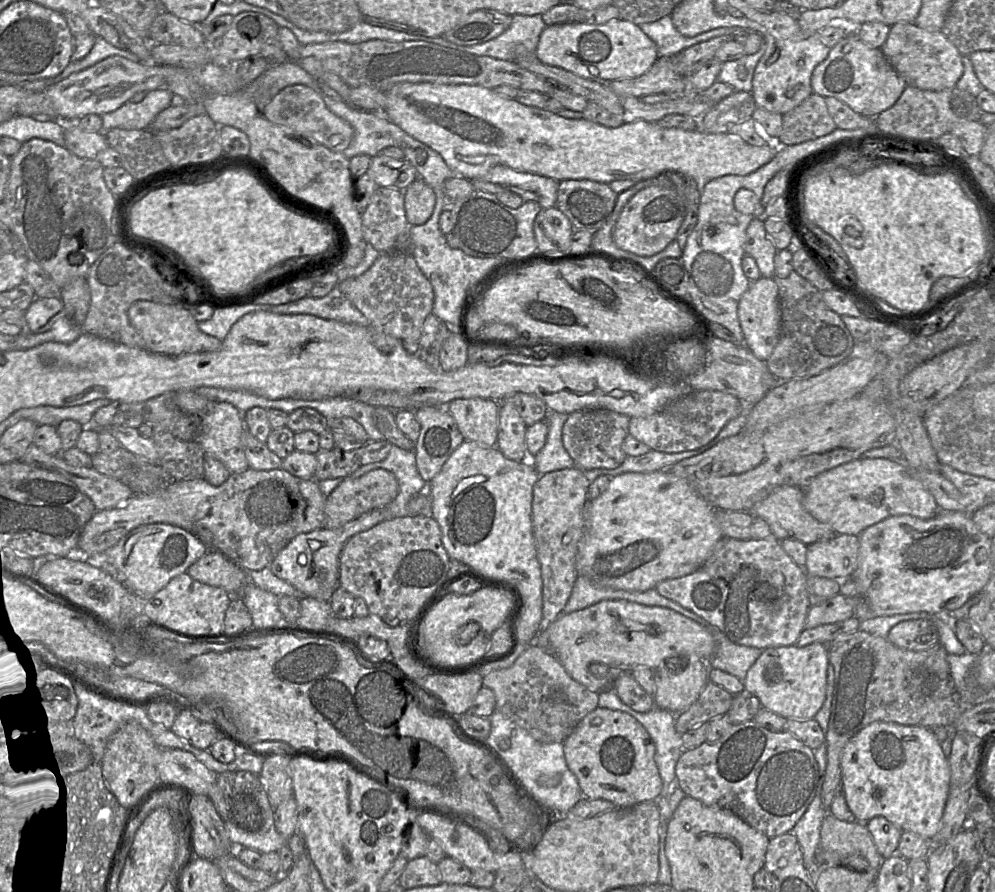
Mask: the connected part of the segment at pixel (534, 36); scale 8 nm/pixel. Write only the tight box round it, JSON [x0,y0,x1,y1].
[449,15,546,60]

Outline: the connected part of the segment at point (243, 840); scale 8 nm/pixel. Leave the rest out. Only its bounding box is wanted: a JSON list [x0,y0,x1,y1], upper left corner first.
[207,771,287,853]

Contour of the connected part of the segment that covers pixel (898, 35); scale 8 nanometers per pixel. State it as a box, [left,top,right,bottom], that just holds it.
[881,23,963,90]

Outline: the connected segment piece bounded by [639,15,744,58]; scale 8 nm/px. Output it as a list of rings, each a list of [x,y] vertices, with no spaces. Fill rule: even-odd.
[[[670,15],[654,22],[641,24],[639,27],[655,42],[658,58],[675,56],[684,49],[700,42],[721,35],[729,35],[731,37],[738,29],[744,29],[740,27],[721,27],[703,32],[693,37],[687,37],[676,29]]]

